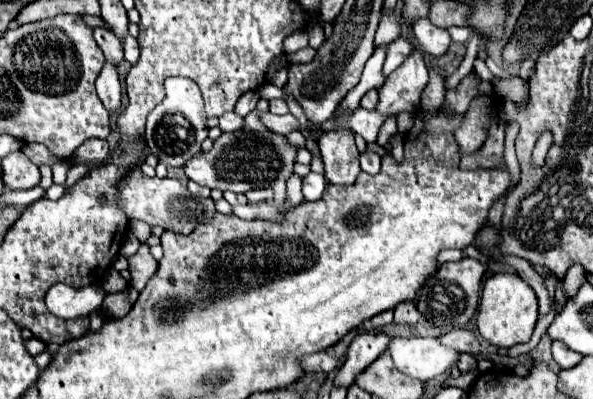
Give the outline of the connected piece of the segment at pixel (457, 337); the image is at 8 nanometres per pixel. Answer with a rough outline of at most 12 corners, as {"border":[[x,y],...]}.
{"border":[[450,330],[438,336],[442,346],[478,354],[480,344],[470,330]]}

